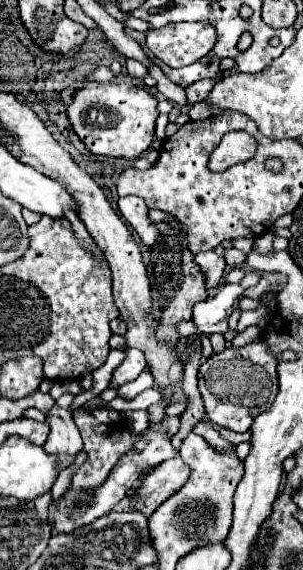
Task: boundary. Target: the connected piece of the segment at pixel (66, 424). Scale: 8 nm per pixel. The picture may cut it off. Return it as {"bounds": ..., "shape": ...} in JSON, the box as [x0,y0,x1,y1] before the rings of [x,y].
{"bounds":[43,405,83,465],"shape":[[[53,405],[53,409],[49,409],[47,413],[47,423],[51,427],[51,433],[43,445],[45,451],[65,453],[65,457],[69,457],[69,461],[65,463],[69,465],[75,455],[83,449],[81,435],[77,435],[77,425],[73,423],[73,411]]]}

